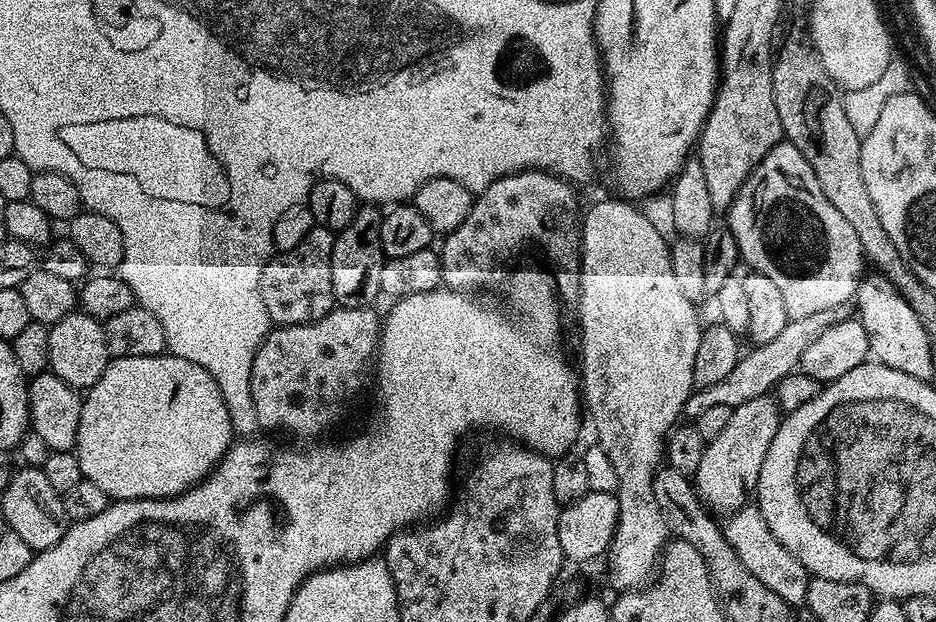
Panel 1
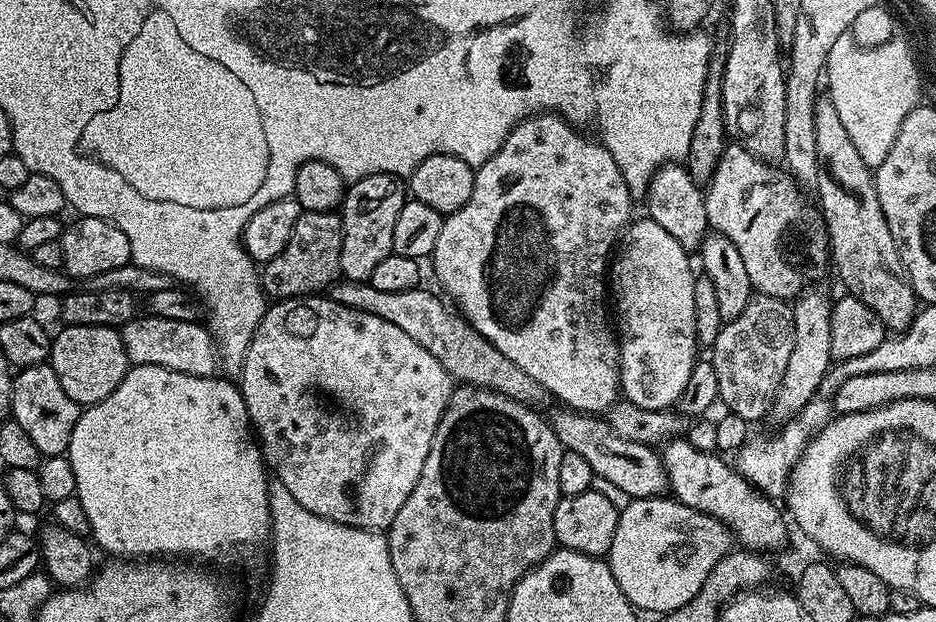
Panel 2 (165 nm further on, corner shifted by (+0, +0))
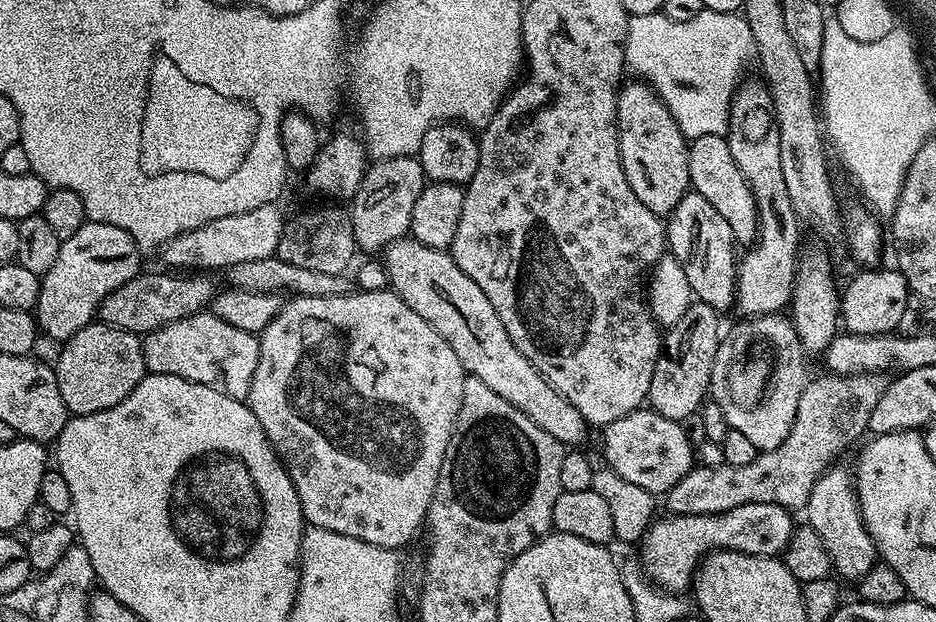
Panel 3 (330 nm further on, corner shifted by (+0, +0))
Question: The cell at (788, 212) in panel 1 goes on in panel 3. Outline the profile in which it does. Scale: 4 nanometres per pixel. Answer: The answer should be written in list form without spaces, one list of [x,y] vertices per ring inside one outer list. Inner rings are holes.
[[[706,134],[691,141],[688,145],[688,169],[692,179],[691,187],[698,194],[702,194],[702,198],[706,198],[706,202],[710,202],[710,206],[714,206],[718,214],[722,214],[722,218],[726,218],[737,245],[751,245],[756,238],[754,194],[742,170],[738,170],[738,162],[734,162],[734,157],[730,155],[727,139],[724,136]]]

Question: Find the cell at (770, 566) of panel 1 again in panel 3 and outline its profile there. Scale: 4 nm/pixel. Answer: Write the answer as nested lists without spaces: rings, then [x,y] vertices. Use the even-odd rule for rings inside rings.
[[[648,406],[635,408],[630,414],[618,418],[618,422],[603,425],[604,437],[600,440],[601,446],[604,447],[603,463],[628,482],[637,483],[650,493],[666,494],[675,484],[682,482],[682,478],[686,478],[688,471],[694,467],[692,440],[684,427],[681,421],[664,418],[662,414],[653,412]]]

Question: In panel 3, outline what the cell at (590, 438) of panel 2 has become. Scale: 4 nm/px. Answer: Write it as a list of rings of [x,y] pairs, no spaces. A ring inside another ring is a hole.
[[[405,238],[396,240],[389,248],[385,248],[382,259],[386,266],[386,274],[391,291],[419,314],[424,321],[430,322],[442,338],[446,338],[450,350],[458,354],[458,362],[462,362],[465,373],[478,382],[486,382],[494,394],[506,398],[510,406],[522,410],[534,426],[542,426],[550,438],[554,438],[565,446],[580,446],[588,436],[588,421],[542,378],[538,369],[528,361],[510,342],[510,334],[506,334],[506,326],[502,326],[502,318],[494,314],[494,306],[490,306],[490,298],[478,290],[478,282],[470,278],[470,274],[462,274],[458,270],[458,262],[443,248],[422,246],[422,242]]]

